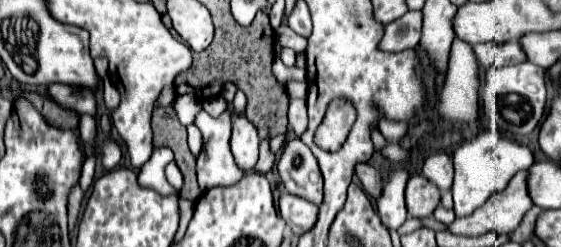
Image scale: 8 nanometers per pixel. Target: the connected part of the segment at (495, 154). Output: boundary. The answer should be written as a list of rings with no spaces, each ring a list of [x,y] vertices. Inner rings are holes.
[[[482,133],[474,137],[472,141],[462,143],[452,153],[452,165],[454,165],[454,185],[452,185],[452,197],[454,197],[454,213],[456,217],[466,217],[484,201],[496,193],[502,191],[508,181],[520,171],[528,169],[534,163],[534,157],[526,145],[520,145],[516,141],[504,139],[498,133]]]

